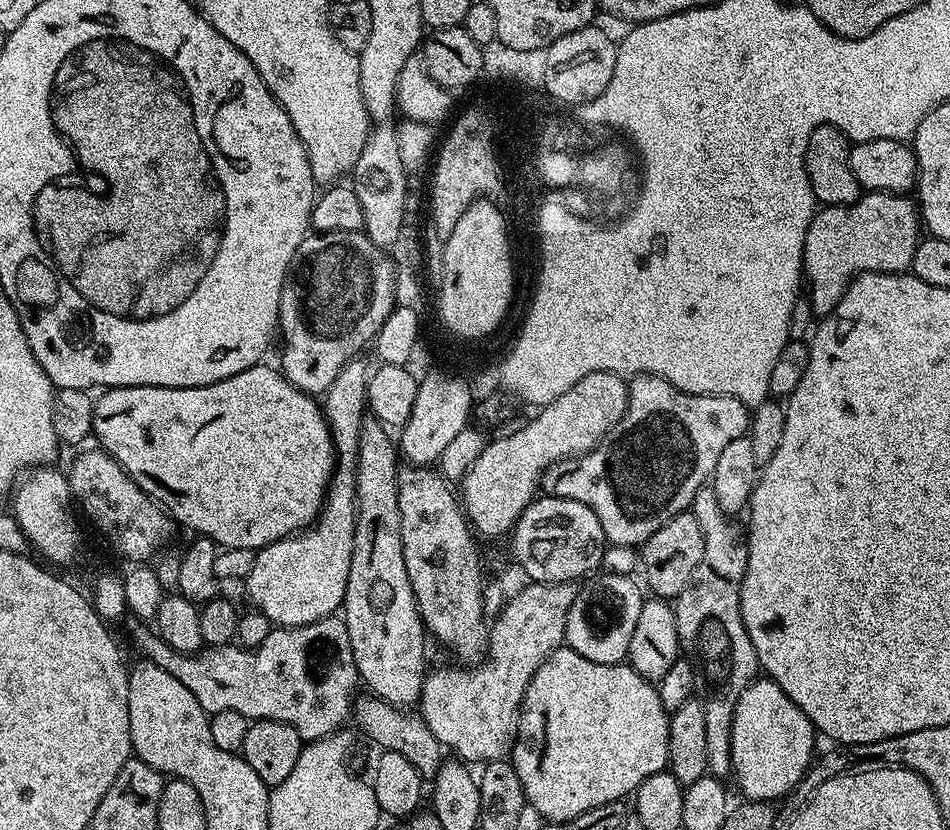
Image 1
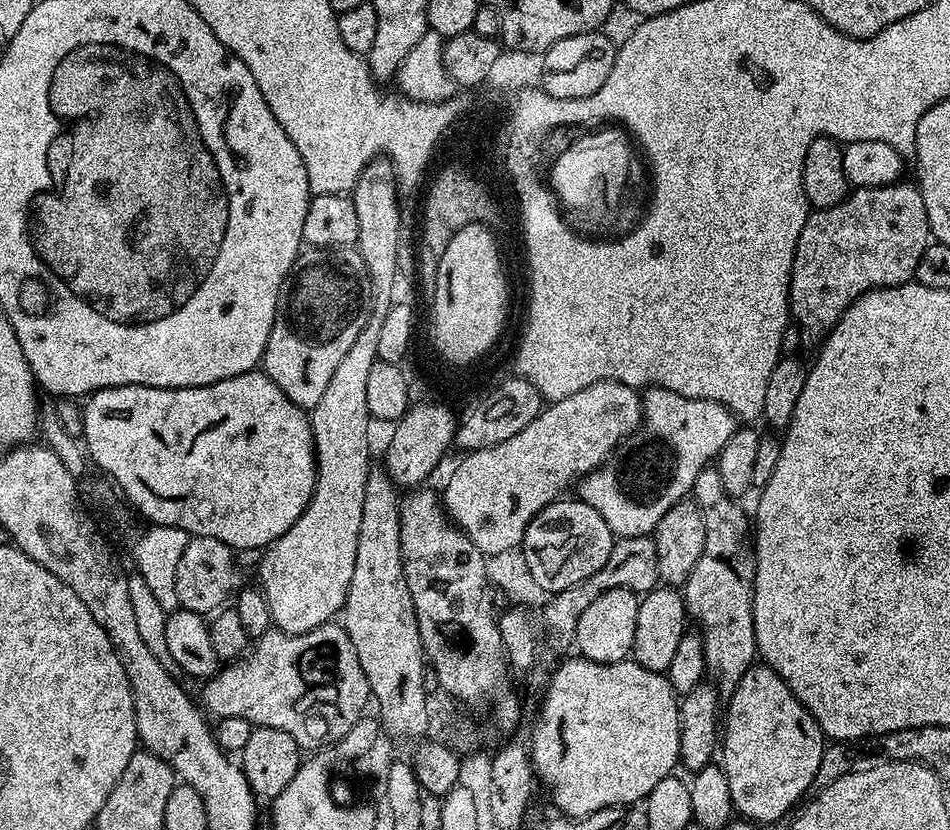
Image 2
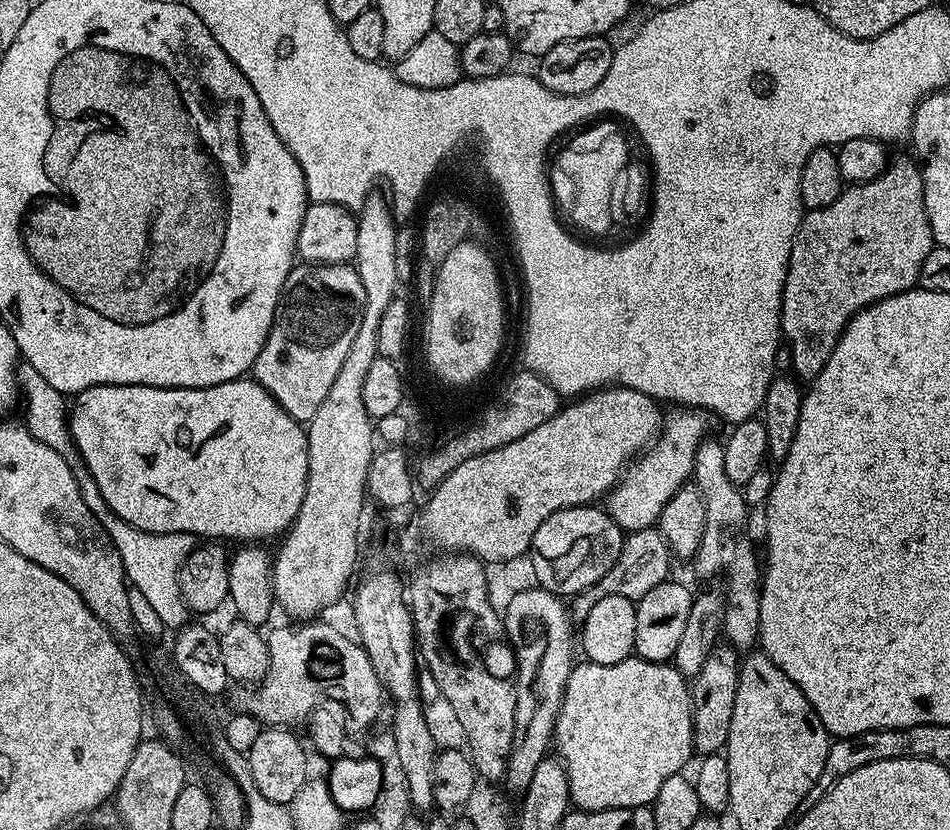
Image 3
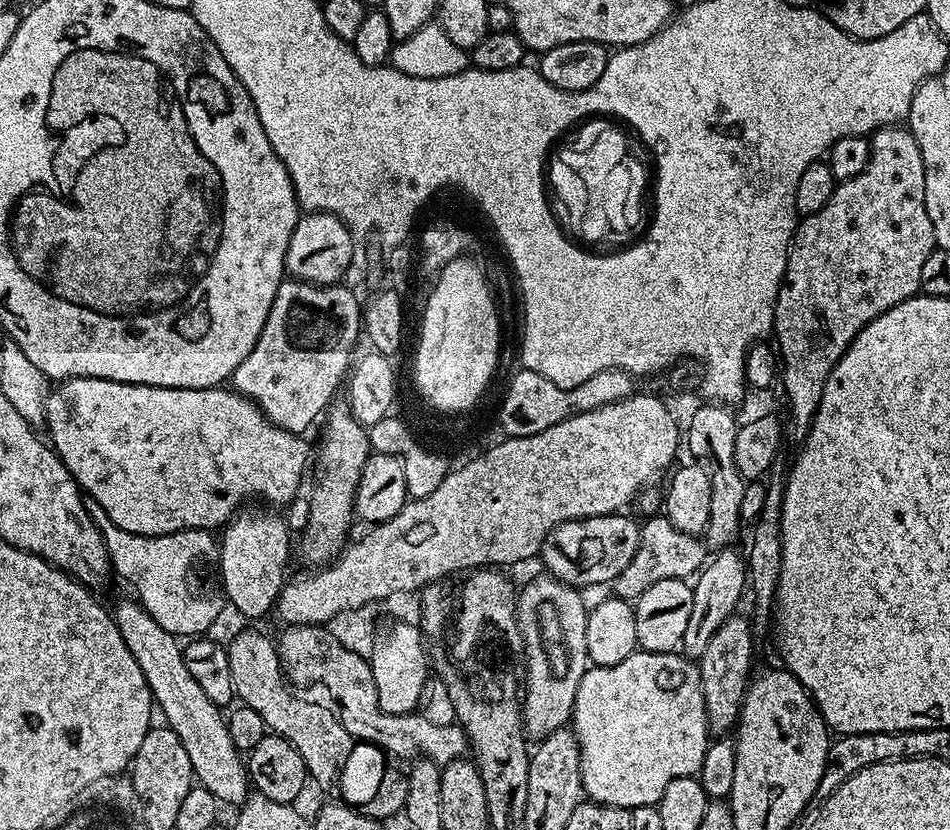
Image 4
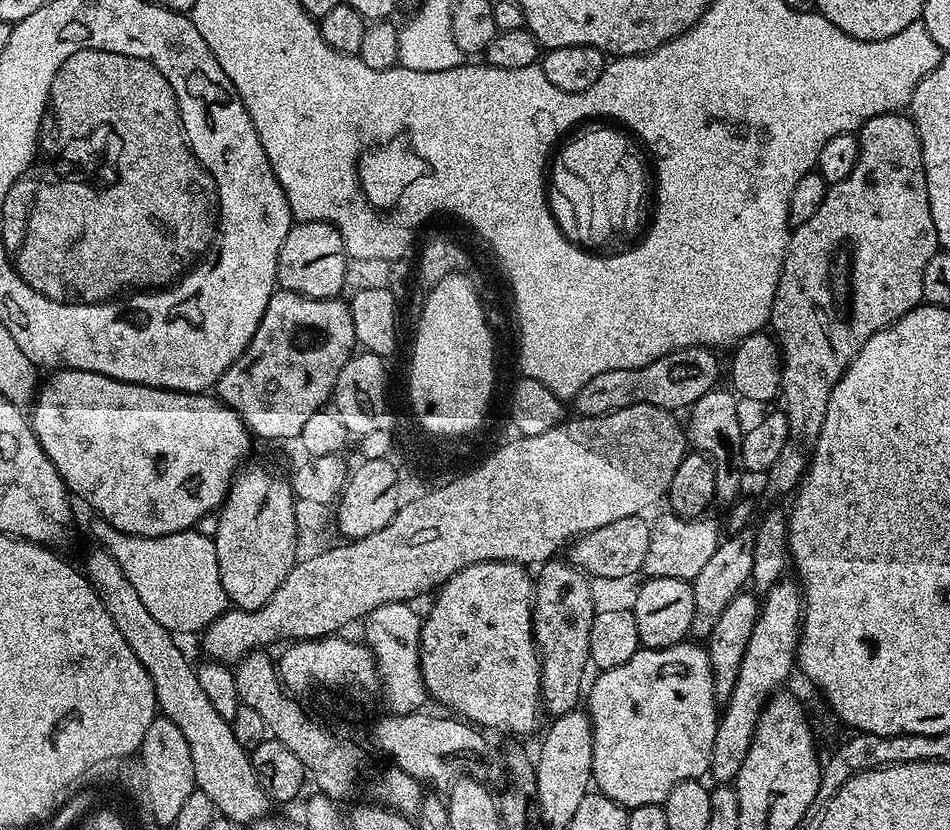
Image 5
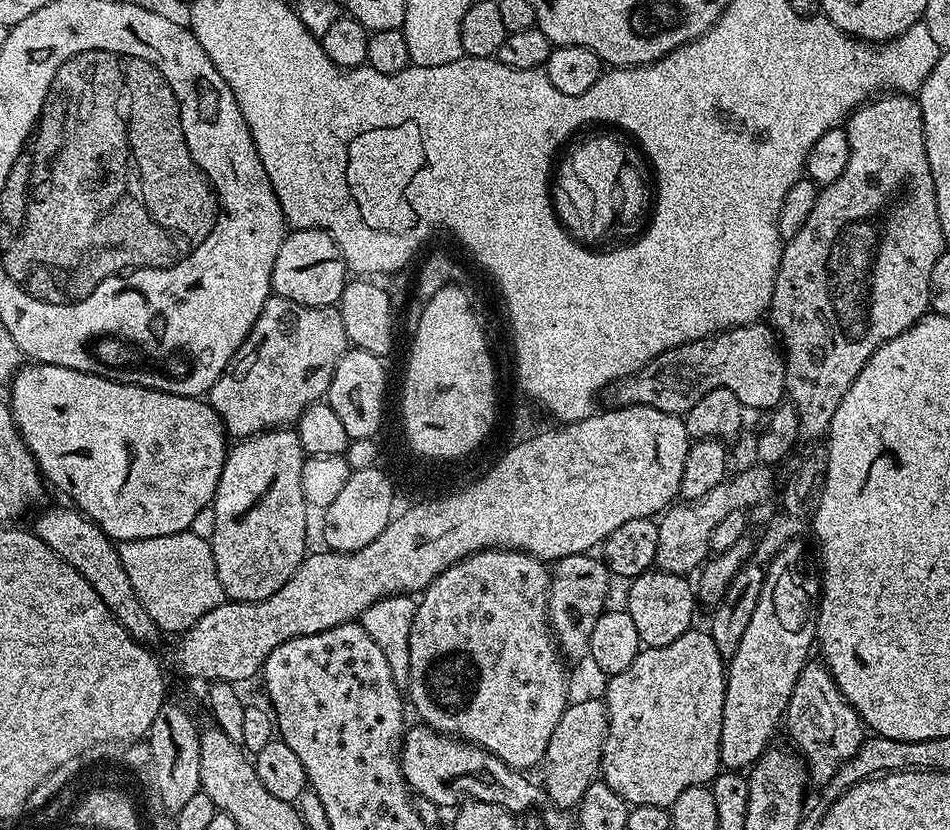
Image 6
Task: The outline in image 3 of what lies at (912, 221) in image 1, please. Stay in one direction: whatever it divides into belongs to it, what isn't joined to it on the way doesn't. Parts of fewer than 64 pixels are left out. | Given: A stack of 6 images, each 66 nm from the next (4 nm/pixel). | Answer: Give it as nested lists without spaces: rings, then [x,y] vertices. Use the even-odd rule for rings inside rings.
[[[893,159],[878,178],[845,187],[830,206],[805,211],[790,250],[780,307],[780,330],[786,348],[788,344],[791,371],[801,381],[811,382],[826,366],[844,327],[863,308],[917,287],[922,262],[926,262],[932,247],[934,241],[924,205],[924,173],[915,159]]]

